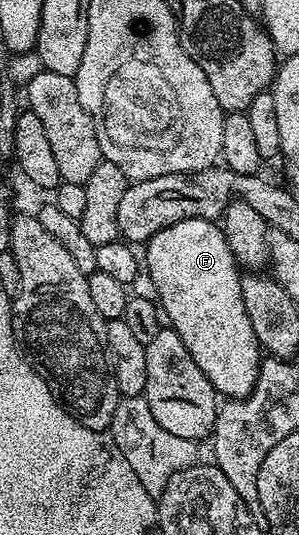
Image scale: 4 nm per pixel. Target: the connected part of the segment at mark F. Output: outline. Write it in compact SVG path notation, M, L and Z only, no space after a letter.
M186 219L161 229L145 244L145 275L155 286L162 314L201 365L216 392L227 399L249 394L259 376L261 348L249 325L241 297L241 271L223 236L223 228L209 219Z

